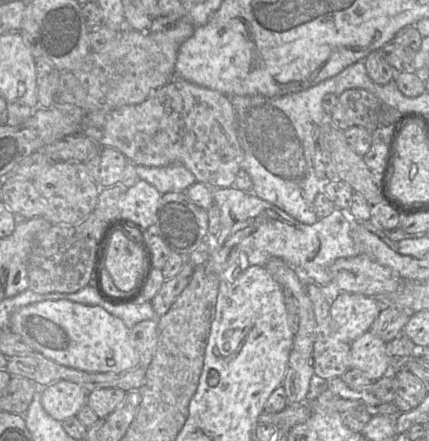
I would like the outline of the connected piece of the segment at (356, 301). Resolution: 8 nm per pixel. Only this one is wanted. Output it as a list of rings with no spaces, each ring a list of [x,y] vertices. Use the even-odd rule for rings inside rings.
[[[338,292],[330,307],[332,330],[339,340],[352,344],[370,330],[383,307],[380,298]]]

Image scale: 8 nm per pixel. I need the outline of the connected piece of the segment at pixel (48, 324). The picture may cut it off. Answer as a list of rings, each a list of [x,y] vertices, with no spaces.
[[[49,300],[39,303],[23,306],[15,310],[10,316],[10,330],[22,337],[22,339],[34,349],[34,351],[41,353],[44,357],[69,368],[88,372],[88,373],[122,373],[132,369],[135,369],[140,365],[139,356],[130,342],[129,333],[130,329],[126,327],[124,322],[108,313],[104,308],[100,306],[89,306],[80,303],[76,303],[70,300]]]

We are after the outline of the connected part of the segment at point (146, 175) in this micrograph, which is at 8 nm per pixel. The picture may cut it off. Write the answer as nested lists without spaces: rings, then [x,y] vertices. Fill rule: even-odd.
[[[181,163],[164,167],[146,167],[137,165],[139,179],[154,186],[162,195],[168,192],[185,192],[197,180]]]

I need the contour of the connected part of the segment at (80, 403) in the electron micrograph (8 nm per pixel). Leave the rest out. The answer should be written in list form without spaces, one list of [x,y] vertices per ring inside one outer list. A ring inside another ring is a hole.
[[[59,380],[39,388],[44,410],[59,422],[77,416],[80,409],[87,404],[89,391],[76,383]]]

